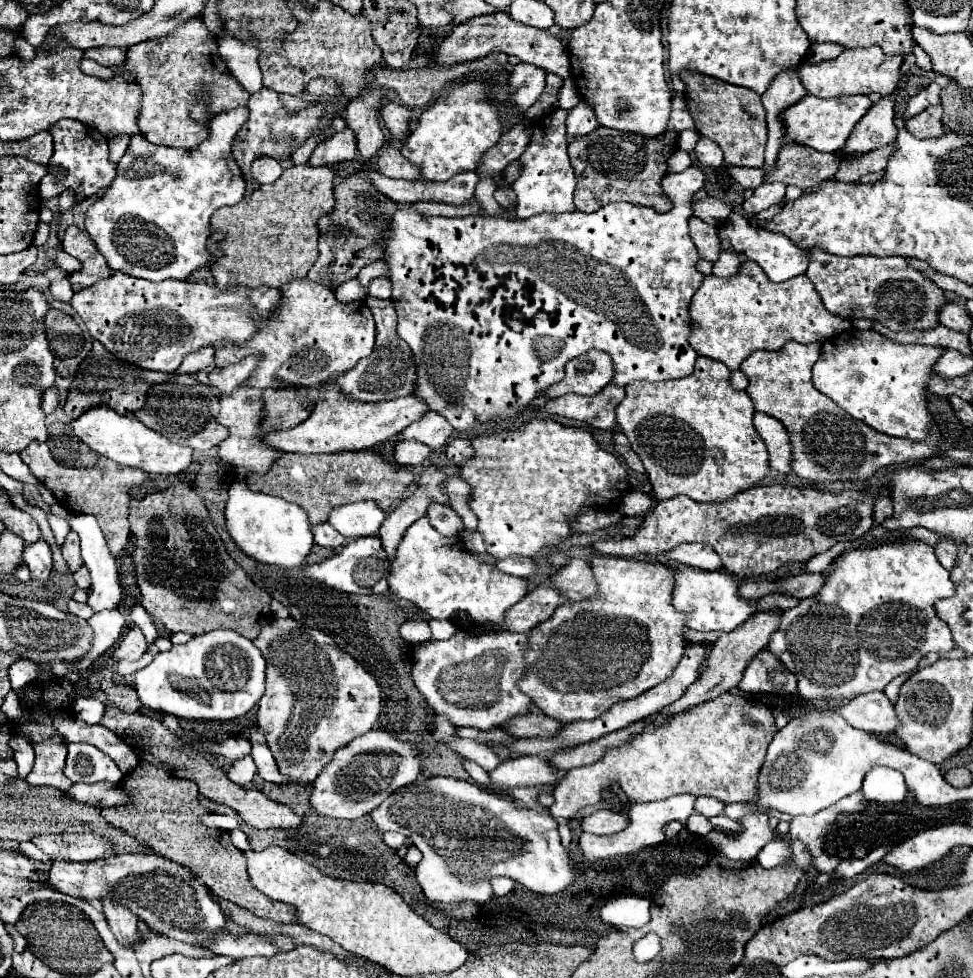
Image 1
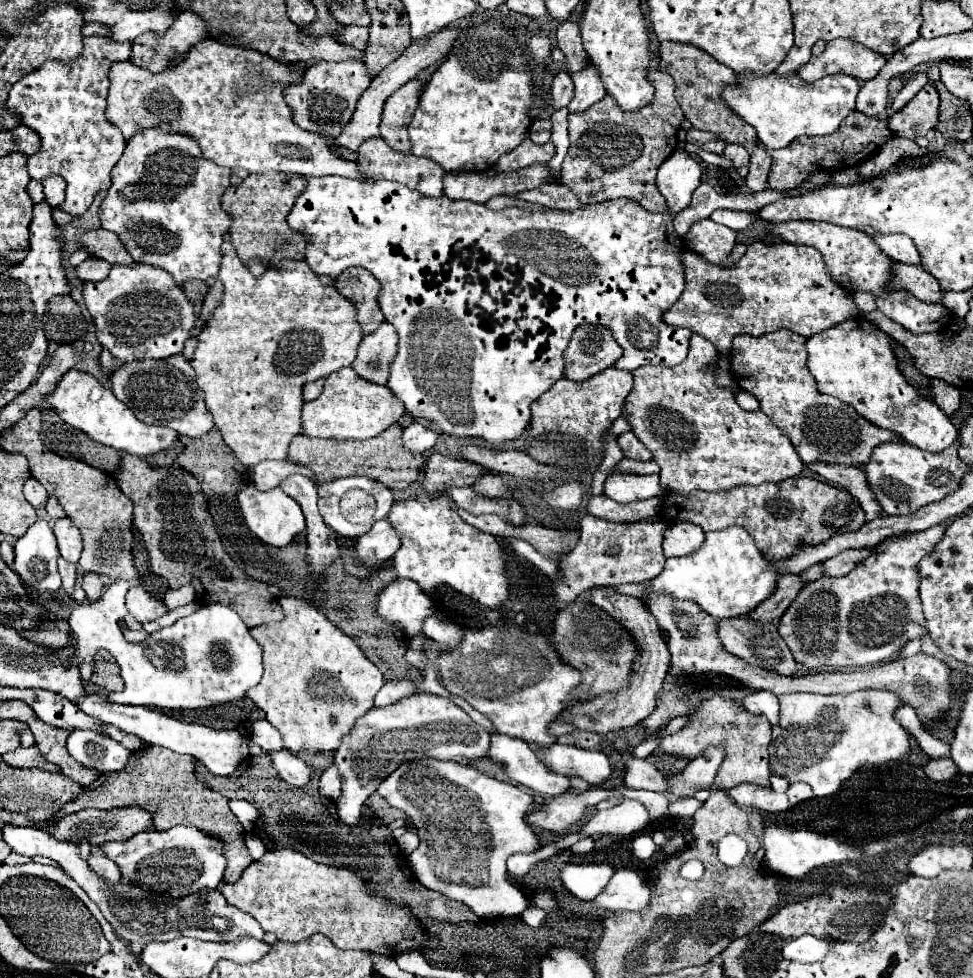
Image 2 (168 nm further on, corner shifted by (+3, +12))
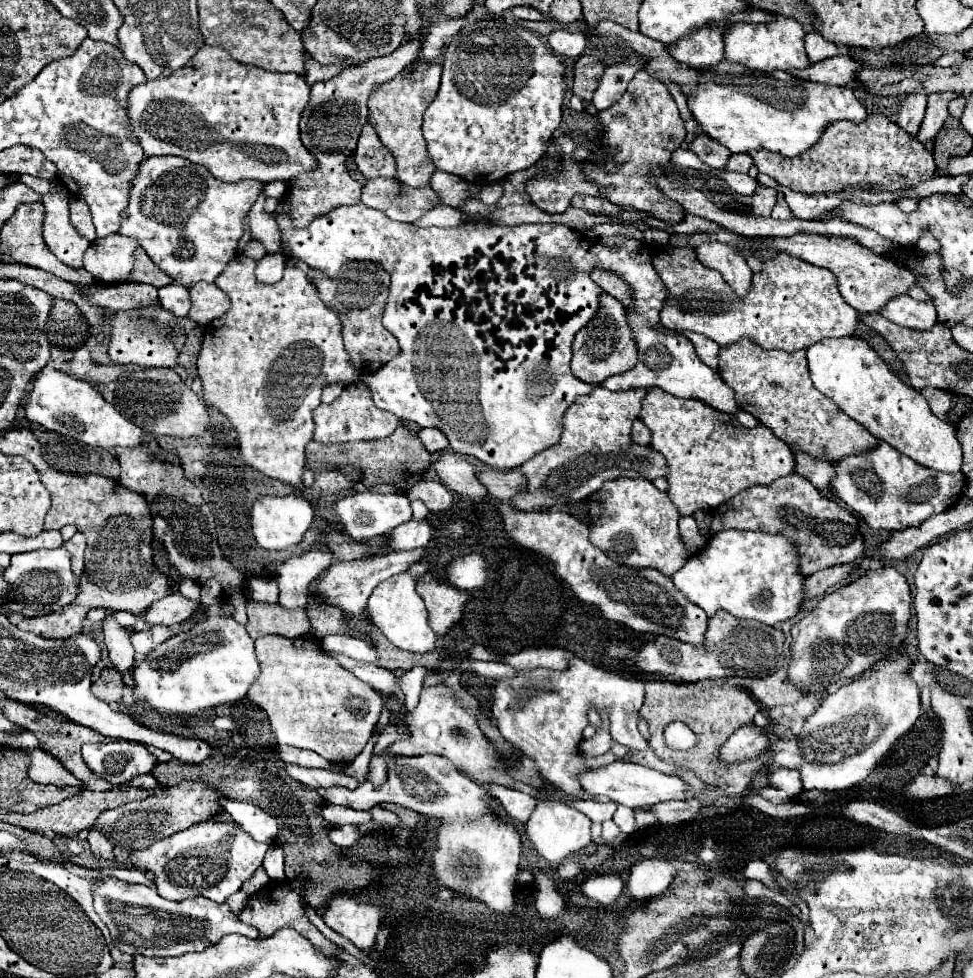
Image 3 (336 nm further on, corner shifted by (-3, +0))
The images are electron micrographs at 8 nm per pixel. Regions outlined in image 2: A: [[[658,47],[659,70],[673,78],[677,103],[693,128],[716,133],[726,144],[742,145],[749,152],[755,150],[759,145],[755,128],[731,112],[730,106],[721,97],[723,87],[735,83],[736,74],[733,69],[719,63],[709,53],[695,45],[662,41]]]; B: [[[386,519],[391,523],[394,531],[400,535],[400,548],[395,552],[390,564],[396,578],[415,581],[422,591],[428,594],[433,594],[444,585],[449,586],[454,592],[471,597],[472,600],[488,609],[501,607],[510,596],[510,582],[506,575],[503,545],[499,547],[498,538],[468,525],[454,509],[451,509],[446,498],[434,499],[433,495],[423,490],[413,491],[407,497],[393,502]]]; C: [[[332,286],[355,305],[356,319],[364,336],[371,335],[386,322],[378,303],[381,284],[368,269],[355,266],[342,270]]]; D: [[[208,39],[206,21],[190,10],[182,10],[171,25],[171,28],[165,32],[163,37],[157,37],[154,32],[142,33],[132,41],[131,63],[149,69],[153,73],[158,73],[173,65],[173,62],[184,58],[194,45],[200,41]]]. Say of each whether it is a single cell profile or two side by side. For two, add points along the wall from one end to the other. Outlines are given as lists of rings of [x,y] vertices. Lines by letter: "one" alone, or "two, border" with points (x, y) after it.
A: one
B: one
C: one
D: one

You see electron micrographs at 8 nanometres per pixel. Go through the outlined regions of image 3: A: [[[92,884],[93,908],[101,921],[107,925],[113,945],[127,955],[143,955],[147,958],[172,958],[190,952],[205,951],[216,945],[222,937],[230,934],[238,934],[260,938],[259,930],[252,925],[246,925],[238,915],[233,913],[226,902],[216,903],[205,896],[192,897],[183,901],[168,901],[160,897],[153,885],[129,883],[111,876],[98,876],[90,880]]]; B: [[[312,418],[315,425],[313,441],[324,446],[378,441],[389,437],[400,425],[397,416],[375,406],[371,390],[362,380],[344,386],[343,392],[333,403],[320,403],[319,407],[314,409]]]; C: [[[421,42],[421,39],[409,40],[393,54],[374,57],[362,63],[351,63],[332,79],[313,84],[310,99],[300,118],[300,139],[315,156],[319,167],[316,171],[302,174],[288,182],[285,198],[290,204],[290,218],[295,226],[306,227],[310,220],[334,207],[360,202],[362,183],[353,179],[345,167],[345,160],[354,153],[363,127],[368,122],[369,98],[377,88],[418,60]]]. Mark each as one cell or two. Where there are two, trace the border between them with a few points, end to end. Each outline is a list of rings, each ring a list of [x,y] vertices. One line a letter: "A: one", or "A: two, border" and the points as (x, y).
A: one
B: one
C: one

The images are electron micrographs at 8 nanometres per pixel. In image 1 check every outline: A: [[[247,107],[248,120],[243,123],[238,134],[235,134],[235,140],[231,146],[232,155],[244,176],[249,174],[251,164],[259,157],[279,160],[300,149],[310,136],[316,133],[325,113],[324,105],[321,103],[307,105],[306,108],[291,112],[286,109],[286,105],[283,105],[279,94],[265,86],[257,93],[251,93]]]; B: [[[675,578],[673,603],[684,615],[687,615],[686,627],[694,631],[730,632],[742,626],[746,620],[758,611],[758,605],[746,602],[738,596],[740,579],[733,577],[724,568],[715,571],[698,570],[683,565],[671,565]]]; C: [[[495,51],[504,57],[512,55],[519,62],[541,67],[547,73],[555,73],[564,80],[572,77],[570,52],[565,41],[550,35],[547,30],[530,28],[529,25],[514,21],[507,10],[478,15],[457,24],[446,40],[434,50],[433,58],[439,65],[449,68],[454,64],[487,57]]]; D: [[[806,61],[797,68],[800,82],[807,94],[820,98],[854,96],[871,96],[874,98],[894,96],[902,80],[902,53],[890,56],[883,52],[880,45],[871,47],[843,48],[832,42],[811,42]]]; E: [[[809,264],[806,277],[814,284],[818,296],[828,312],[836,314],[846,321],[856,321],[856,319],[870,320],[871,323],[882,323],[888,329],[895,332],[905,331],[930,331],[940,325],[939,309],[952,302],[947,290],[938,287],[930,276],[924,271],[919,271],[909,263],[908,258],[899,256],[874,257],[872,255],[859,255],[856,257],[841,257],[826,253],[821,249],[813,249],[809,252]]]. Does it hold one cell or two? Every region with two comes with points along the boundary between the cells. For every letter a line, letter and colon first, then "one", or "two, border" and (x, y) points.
A: one
B: one
C: one
D: two, border (844, 50), (834, 58), (816, 62), (806, 61)
E: one

